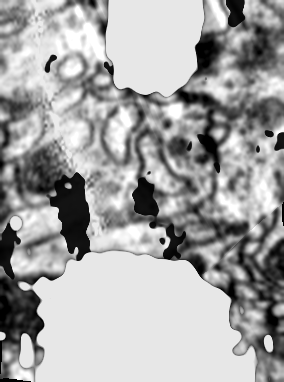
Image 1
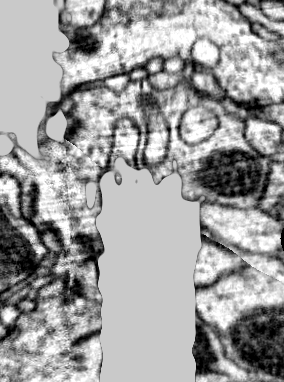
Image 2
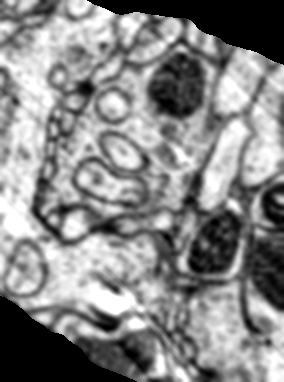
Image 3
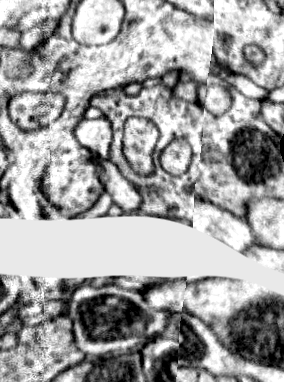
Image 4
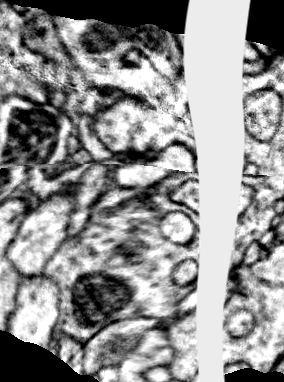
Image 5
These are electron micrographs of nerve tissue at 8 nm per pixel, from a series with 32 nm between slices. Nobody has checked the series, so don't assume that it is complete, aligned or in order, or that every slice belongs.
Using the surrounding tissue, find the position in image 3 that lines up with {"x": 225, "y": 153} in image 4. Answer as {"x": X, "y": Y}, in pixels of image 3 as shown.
{"x": 172, "y": 118}

